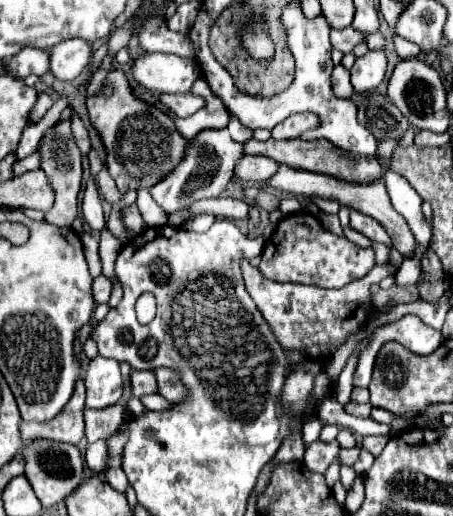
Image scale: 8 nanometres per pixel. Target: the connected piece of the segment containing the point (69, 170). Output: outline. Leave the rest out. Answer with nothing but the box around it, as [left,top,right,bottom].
[40,122,82,228]

